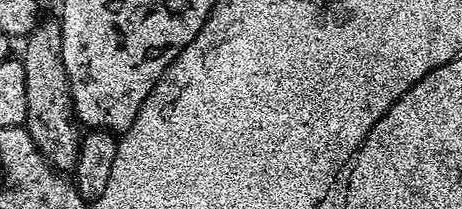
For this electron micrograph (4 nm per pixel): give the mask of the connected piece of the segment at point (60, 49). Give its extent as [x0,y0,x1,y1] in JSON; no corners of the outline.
[20,18,80,173]

